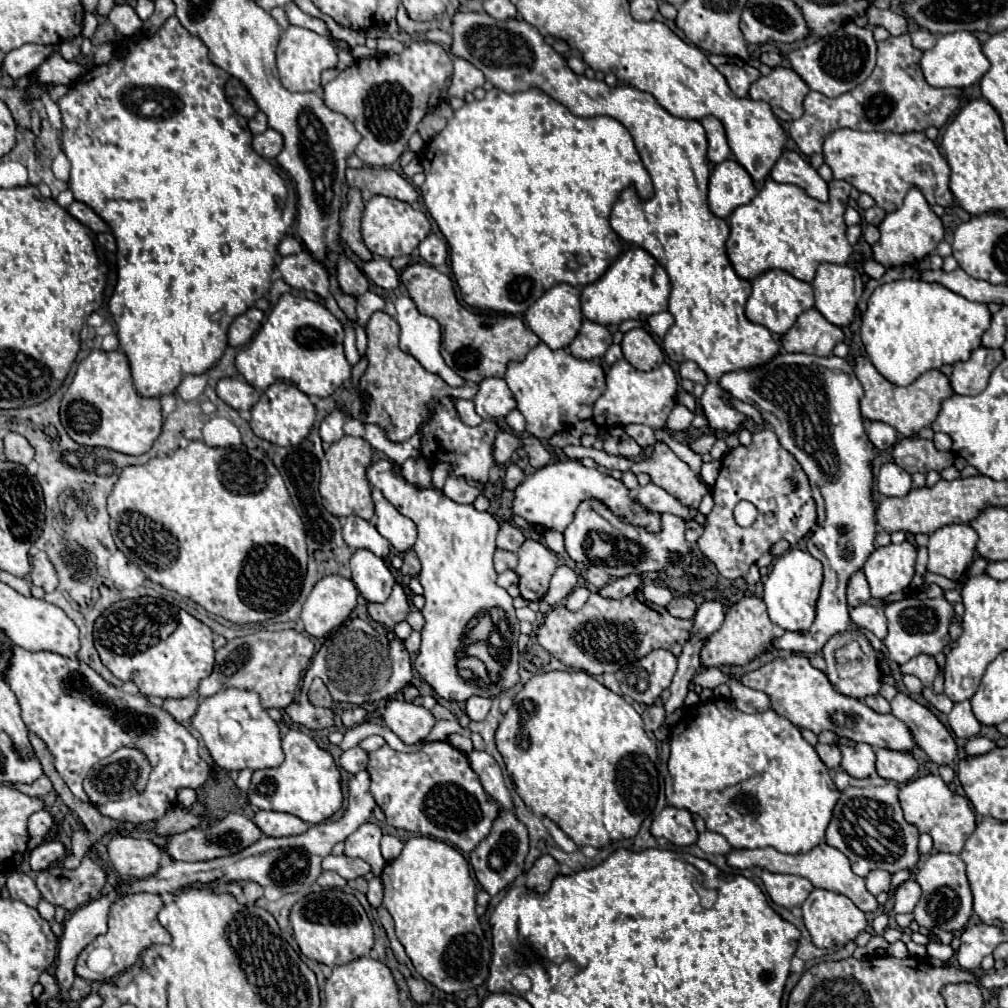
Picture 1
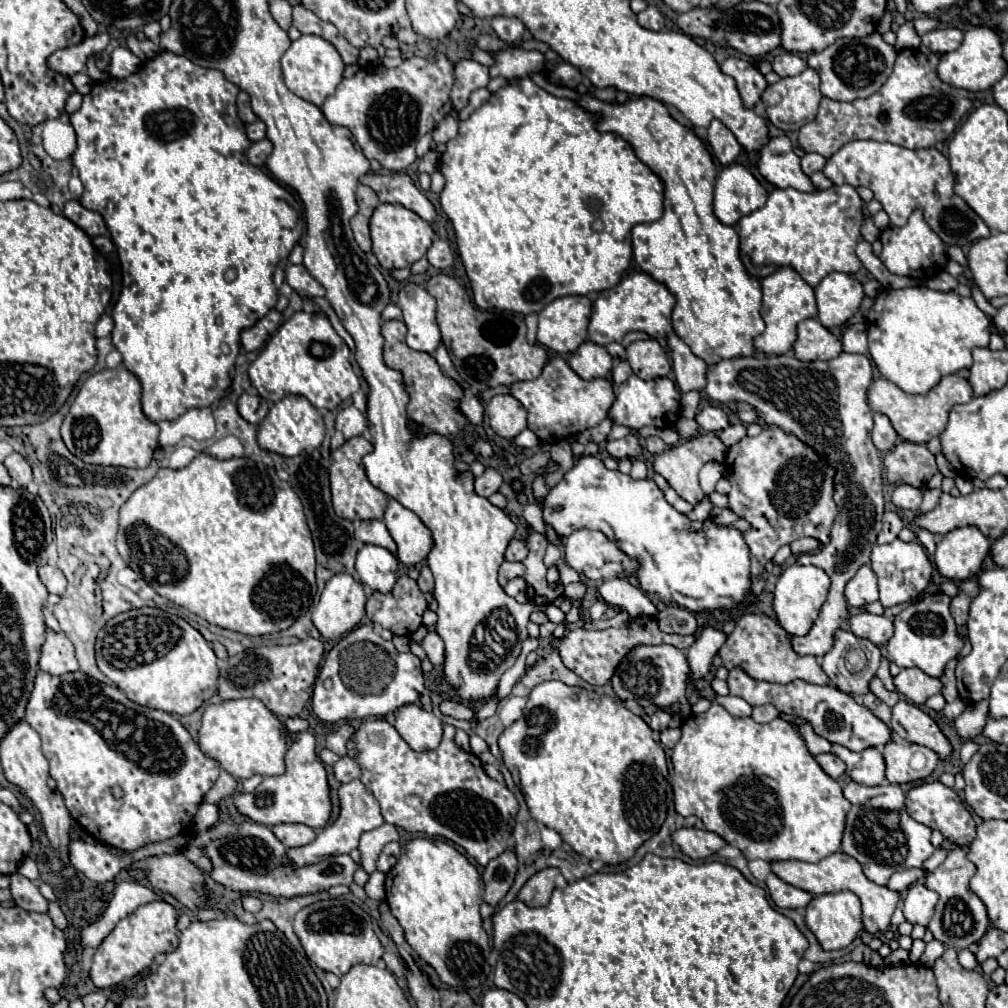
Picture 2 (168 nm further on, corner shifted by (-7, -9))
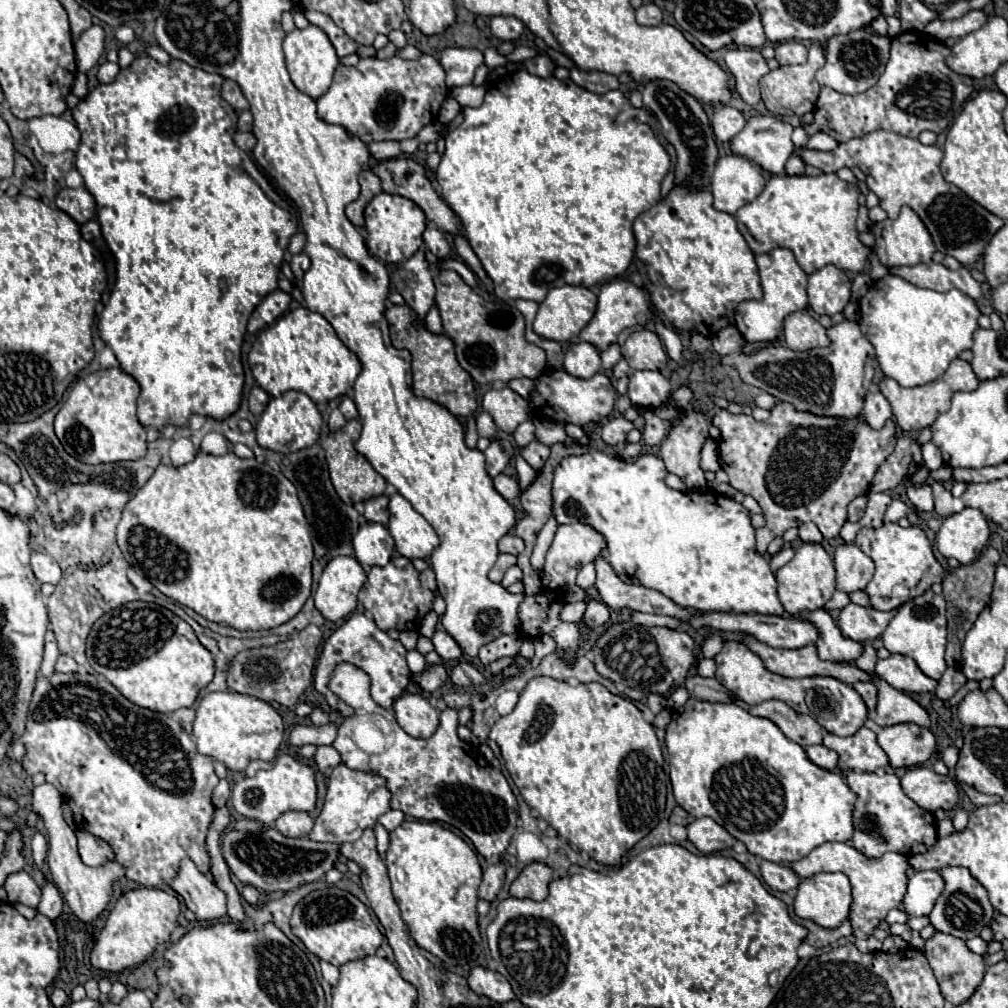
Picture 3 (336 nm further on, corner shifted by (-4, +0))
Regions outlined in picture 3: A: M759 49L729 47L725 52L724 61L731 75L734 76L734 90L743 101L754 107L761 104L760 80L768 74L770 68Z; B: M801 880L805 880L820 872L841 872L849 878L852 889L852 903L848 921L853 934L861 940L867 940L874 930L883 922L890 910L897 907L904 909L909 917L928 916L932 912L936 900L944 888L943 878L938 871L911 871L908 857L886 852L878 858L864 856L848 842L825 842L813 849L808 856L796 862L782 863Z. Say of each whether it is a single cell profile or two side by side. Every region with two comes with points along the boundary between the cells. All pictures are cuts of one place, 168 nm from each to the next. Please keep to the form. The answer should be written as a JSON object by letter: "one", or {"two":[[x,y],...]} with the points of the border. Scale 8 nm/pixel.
{"A":"one","B":{"two":[[910,872],[906,881],[905,893],[901,900],[901,907]]}}

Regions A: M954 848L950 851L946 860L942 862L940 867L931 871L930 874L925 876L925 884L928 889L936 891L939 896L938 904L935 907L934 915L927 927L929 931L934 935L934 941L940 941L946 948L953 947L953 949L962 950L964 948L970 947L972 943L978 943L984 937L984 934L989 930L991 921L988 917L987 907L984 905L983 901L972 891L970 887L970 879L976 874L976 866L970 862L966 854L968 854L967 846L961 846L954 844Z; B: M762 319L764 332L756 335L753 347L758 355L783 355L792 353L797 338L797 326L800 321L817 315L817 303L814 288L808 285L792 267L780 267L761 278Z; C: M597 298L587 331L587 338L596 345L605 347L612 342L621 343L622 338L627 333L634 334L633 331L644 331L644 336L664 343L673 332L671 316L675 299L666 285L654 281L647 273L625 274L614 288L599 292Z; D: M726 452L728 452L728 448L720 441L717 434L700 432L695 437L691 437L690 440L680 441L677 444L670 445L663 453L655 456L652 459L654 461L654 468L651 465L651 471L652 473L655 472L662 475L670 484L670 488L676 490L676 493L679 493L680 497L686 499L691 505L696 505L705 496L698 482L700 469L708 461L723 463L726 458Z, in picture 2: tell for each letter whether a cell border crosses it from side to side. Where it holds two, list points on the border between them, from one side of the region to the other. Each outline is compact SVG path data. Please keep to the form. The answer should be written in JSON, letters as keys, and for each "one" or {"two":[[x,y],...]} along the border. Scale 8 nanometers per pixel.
{"A":"one","B":"one","C":"one","D":"one"}

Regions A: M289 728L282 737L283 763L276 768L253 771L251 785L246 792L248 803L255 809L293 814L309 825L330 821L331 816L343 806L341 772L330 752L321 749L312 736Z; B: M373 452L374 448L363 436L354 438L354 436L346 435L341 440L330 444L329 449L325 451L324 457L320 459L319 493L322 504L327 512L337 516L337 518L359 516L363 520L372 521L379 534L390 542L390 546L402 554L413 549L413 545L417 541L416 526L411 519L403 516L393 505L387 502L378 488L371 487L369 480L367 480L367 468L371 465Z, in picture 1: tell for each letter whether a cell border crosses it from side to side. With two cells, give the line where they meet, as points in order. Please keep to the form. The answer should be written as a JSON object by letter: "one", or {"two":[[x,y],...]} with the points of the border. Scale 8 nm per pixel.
{"A":"one","B":{"two":[[372,487],[373,504],[372,521]]}}

